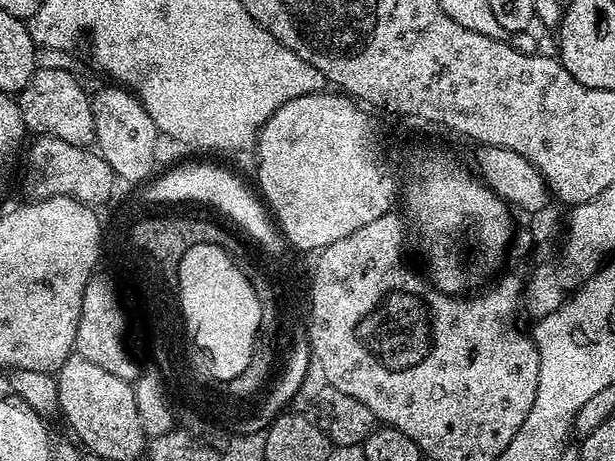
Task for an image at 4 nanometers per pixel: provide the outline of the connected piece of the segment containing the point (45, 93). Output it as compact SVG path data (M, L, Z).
M40 65L25 84L25 88L19 91L17 101L23 123L27 125L28 131L32 135L65 140L65 144L73 144L74 146L90 147L94 143L95 129L93 128L91 99L88 91L83 91L82 84L69 71L62 70L59 66Z

